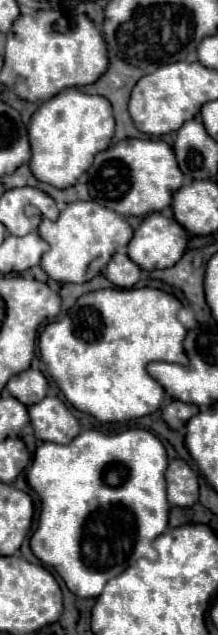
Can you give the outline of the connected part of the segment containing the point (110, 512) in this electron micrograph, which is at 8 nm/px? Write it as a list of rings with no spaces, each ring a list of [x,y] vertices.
[[[134,428],[134,430],[126,430],[120,434],[102,434],[98,430],[84,430],[80,432],[70,444],[60,446],[60,444],[52,444],[52,442],[44,442],[42,446],[38,446],[36,454],[34,454],[34,462],[32,468],[28,472],[28,484],[32,486],[32,490],[40,496],[40,518],[38,518],[38,530],[32,534],[30,538],[30,548],[36,554],[36,558],[40,558],[44,564],[52,566],[62,580],[66,582],[68,590],[74,592],[80,598],[90,598],[90,596],[100,596],[106,582],[112,580],[114,576],[122,574],[128,566],[132,566],[138,558],[142,558],[146,554],[146,548],[152,548],[152,542],[156,536],[160,536],[166,526],[168,526],[168,510],[170,504],[166,500],[166,480],[164,480],[164,470],[168,466],[168,458],[166,458],[166,450],[162,446],[162,442],[148,430],[142,428]]]

